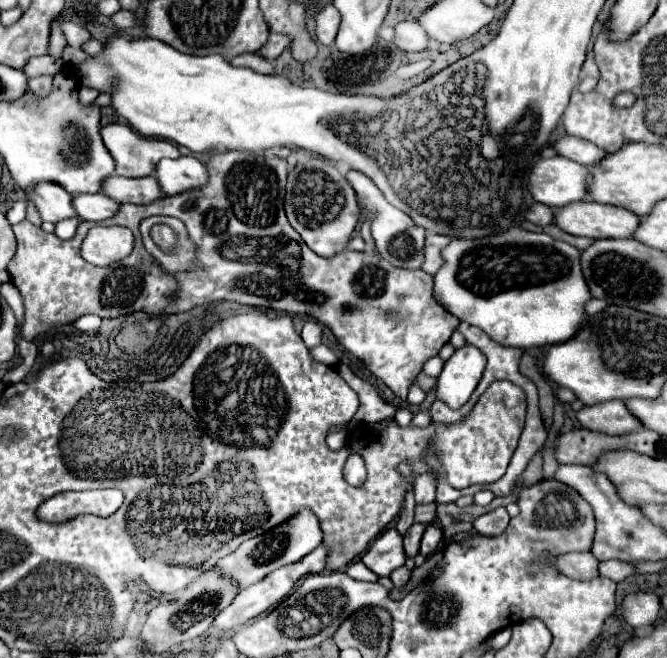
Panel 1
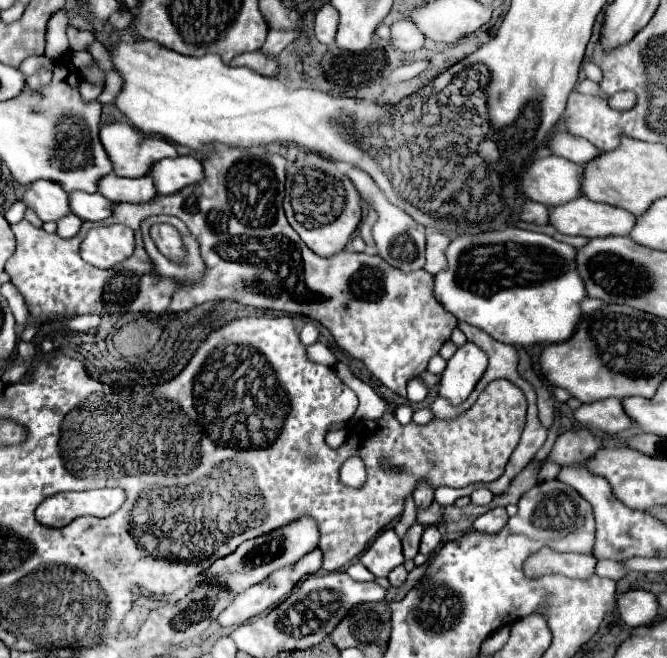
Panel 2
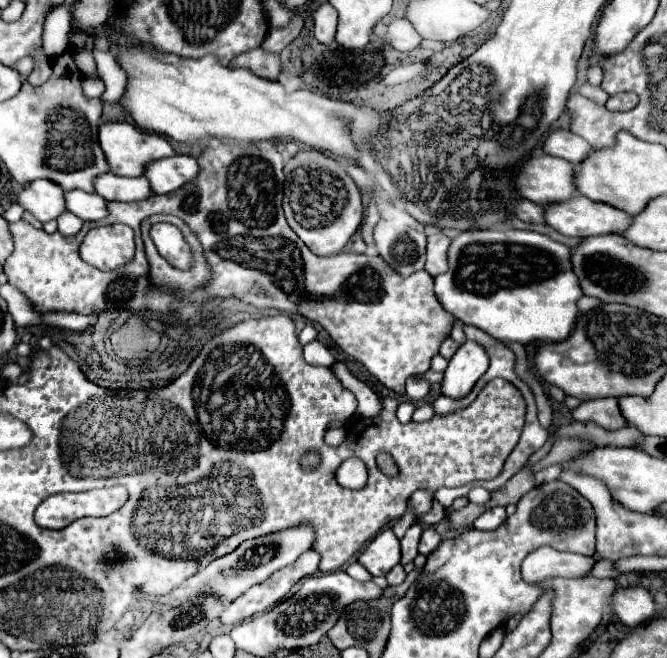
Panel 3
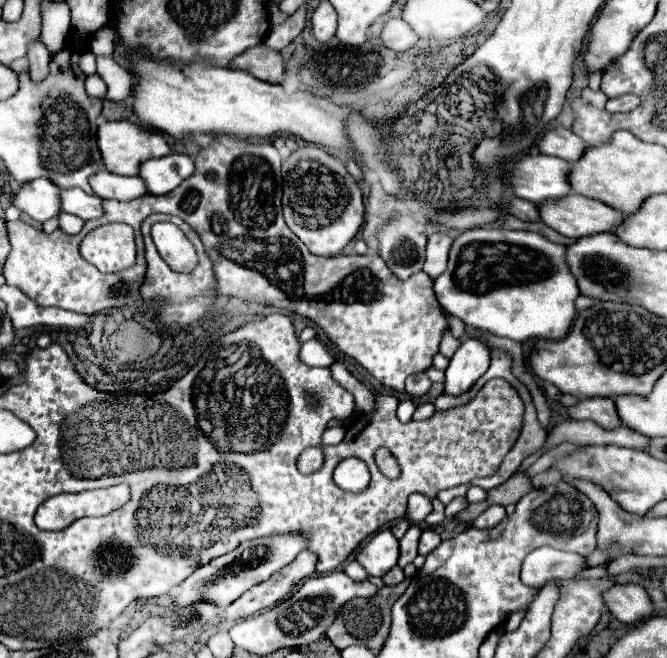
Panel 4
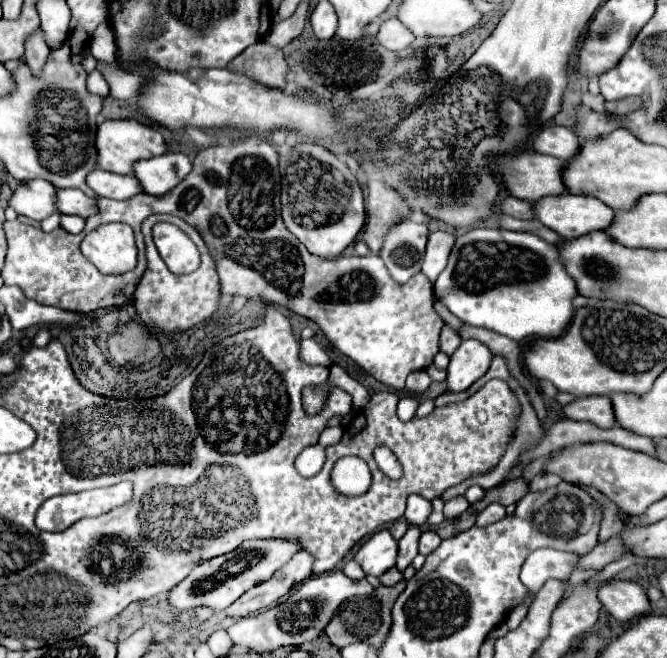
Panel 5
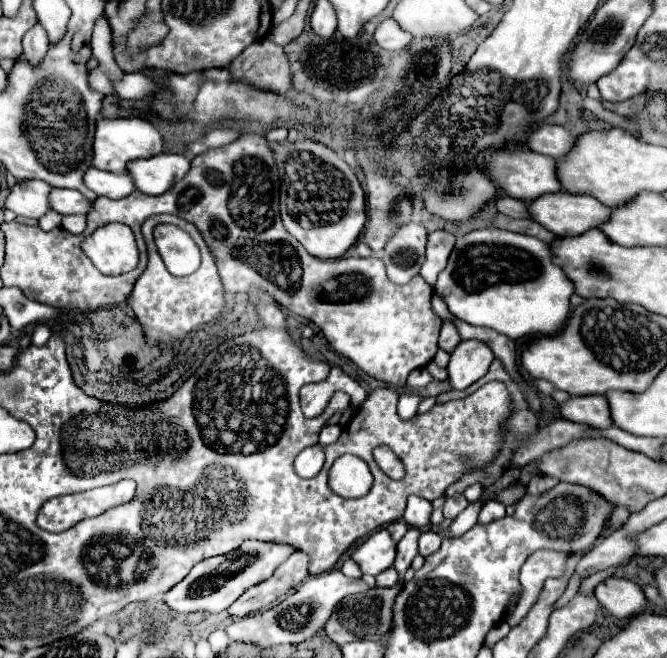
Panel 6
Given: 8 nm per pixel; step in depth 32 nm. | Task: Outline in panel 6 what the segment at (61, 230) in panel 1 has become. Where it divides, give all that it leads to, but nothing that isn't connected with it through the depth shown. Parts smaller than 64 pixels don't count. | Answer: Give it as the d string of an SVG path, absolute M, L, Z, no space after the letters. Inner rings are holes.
M70 214L62 216L62 226L72 234L82 234L86 230L86 216L84 214Z

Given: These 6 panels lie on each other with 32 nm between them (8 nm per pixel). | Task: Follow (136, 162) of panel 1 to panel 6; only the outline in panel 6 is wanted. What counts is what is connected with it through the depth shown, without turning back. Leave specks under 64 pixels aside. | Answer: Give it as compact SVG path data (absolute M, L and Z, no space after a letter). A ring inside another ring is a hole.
M100 118L96 122L94 134L94 158L92 166L108 172L126 172L126 162L136 158L150 158L162 152L162 136L160 132L144 118Z

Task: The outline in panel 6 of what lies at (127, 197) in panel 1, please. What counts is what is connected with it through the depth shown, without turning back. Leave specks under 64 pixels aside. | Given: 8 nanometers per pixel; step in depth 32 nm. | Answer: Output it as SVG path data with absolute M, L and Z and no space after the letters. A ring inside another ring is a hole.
M90 168L84 174L84 184L94 190L98 196L106 196L110 199L120 199L132 194L134 182L128 174L114 174L114 172L100 172L96 168Z

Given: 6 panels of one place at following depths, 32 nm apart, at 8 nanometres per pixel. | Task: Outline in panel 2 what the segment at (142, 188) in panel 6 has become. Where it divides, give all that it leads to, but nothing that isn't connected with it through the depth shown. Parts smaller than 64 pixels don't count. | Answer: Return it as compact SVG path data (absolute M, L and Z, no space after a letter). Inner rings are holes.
M176 156L164 158L152 164L148 176L154 180L158 194L174 194L188 184L202 180L202 164L194 156Z

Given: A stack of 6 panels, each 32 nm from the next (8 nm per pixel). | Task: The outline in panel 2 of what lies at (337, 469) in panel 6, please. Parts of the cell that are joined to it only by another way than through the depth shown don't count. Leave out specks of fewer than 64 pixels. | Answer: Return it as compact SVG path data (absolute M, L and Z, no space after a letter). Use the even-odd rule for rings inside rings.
M358 456L348 458L340 468L340 482L350 488L360 488L364 486L364 480L366 480L366 466L362 458Z

